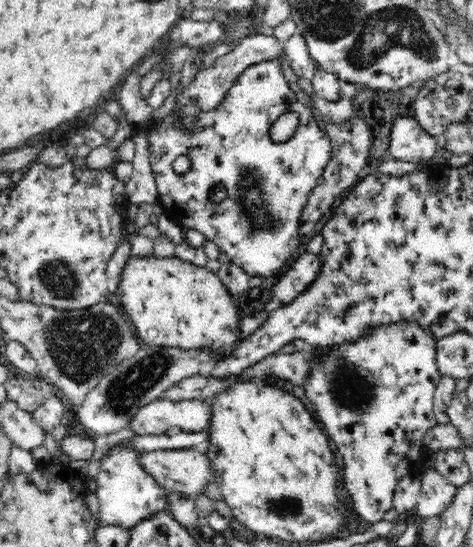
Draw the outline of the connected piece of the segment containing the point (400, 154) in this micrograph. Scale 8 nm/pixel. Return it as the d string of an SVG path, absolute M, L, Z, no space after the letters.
M397 118L390 136L388 152L395 159L418 164L421 160L429 161L441 151L435 138L415 118Z

